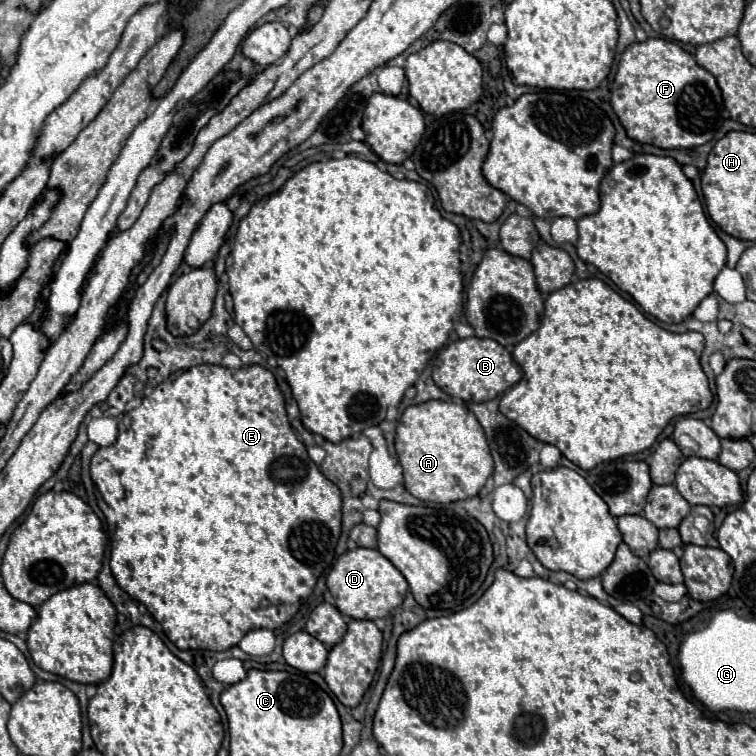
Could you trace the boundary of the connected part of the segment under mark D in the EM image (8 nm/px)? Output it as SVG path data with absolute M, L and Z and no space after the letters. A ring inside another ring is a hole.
M352 549L346 551L330 569L326 577L326 587L334 597L336 609L352 619L378 619L386 617L392 609L402 605L408 591L404 575L384 557L378 549Z

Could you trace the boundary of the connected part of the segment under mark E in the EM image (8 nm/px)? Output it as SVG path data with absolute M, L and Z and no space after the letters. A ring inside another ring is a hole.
M196 365L196 367L190 367L190 369L186 369L186 371L176 371L176 373L172 373L172 375L170 375L166 381L162 381L148 397L144 397L142 403L140 403L136 409L132 409L130 413L126 411L126 413L120 417L120 421L118 421L118 439L116 439L116 443L110 445L110 447L100 447L100 449L94 453L94 459L92 459L92 463L90 463L90 475L92 475L94 487L98 489L98 493L100 493L100 497L102 497L100 501L104 501L104 505L102 505L100 509L102 509L102 513L104 513L106 525L108 525L108 537L110 537L110 543L112 543L110 567L112 567L112 573L114 573L114 579L116 579L118 587L124 589L134 601L146 605L148 613L162 625L166 637L168 637L178 649L226 651L226 649L238 645L240 639L242 639L248 631L252 631L252 629L260 629L260 627L264 627L264 629L278 629L278 627L282 627L288 619L294 617L294 613L296 613L296 611L302 607L302 603L310 597L310 593L312 593L312 589L314 589L314 585L316 585L316 579L324 573L324 569L326 569L326 567L332 563L332 559L334 559L334 547L336 547L338 537L340 537L340 517L342 517L342 515L340 515L340 507L342 507L340 491L338 491L338 487L336 487L332 481L324 479L324 475L320 473L320 469L310 461L310 457L308 457L308 453L306 453L306 447L296 439L296 435L294 435L294 431L292 431L290 423L288 423L286 407L284 407L284 397L282 397L282 393L280 393L278 385L276 385L276 379L274 379L274 375L272 375L268 369L264 369L264 367L260 367L260 365L248 365L248 367L240 367L240 369L226 369L226 367L220 367L220 365Z

